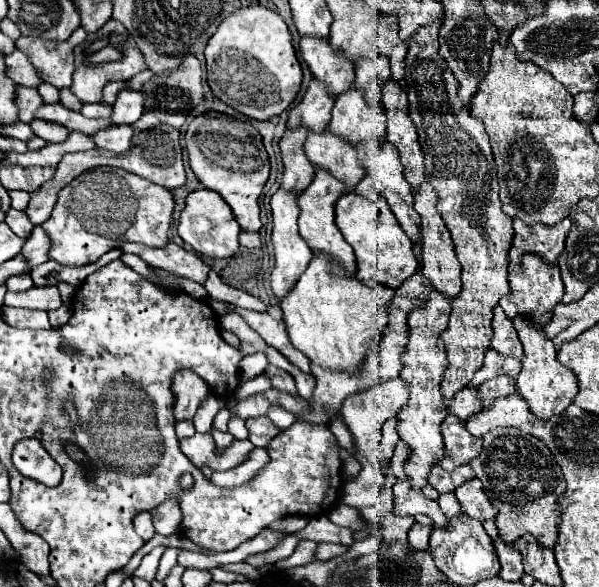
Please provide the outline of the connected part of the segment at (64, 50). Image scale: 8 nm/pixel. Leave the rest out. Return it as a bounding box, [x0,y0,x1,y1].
[16,28,88,88]

